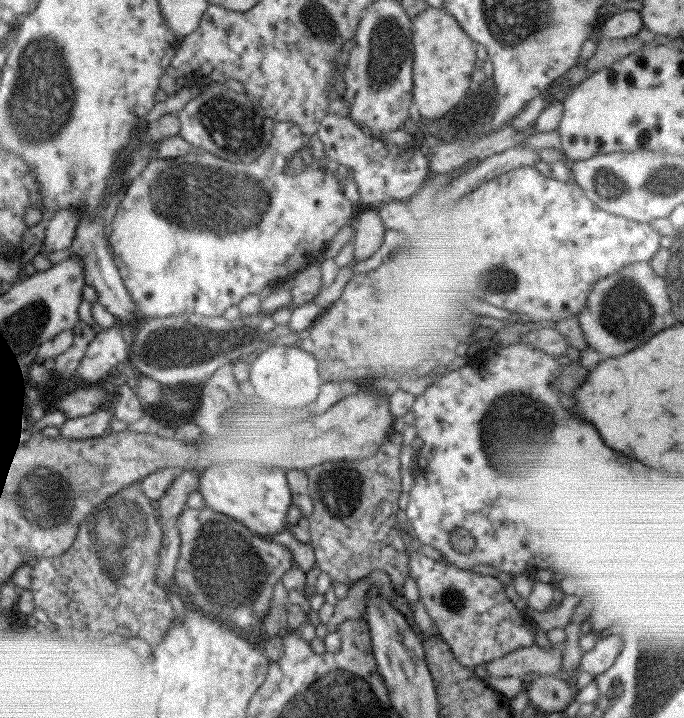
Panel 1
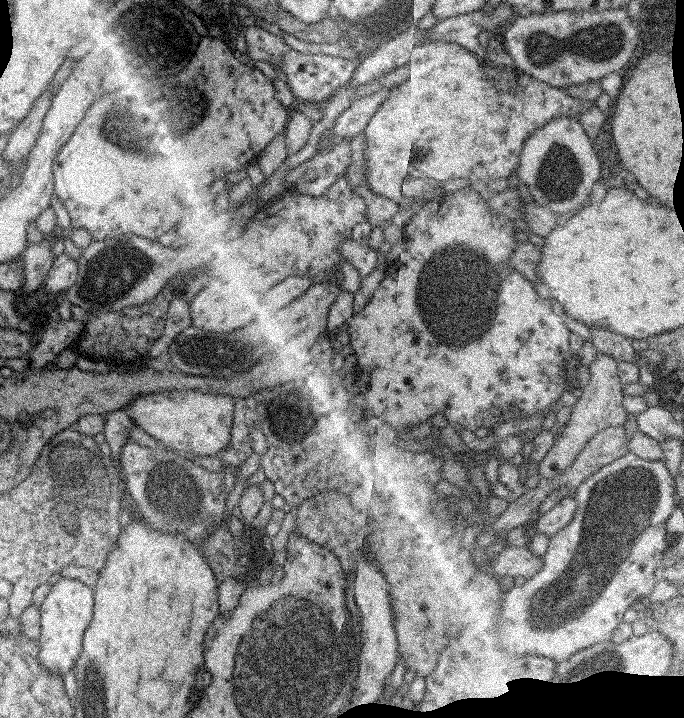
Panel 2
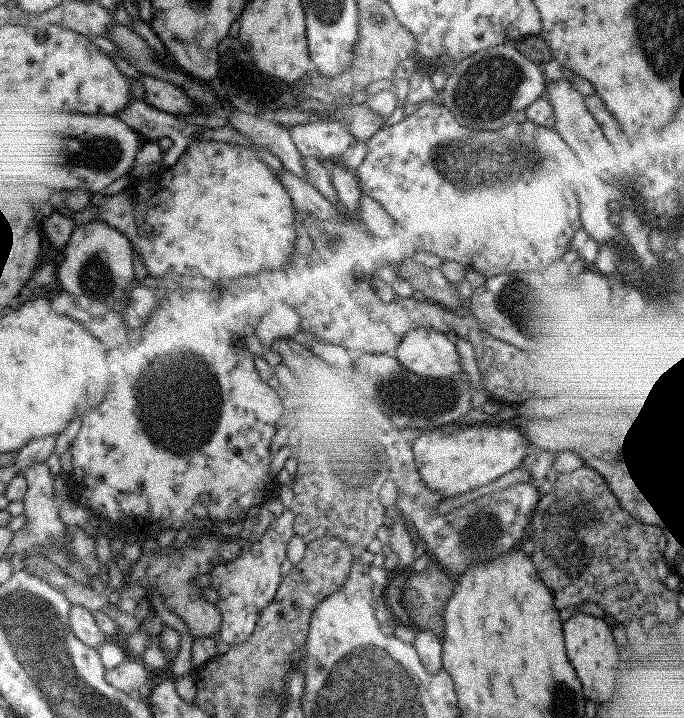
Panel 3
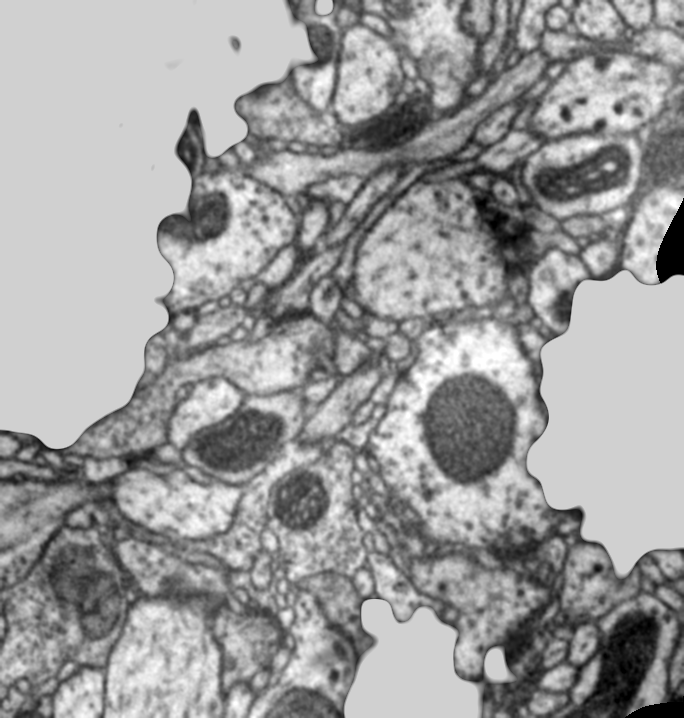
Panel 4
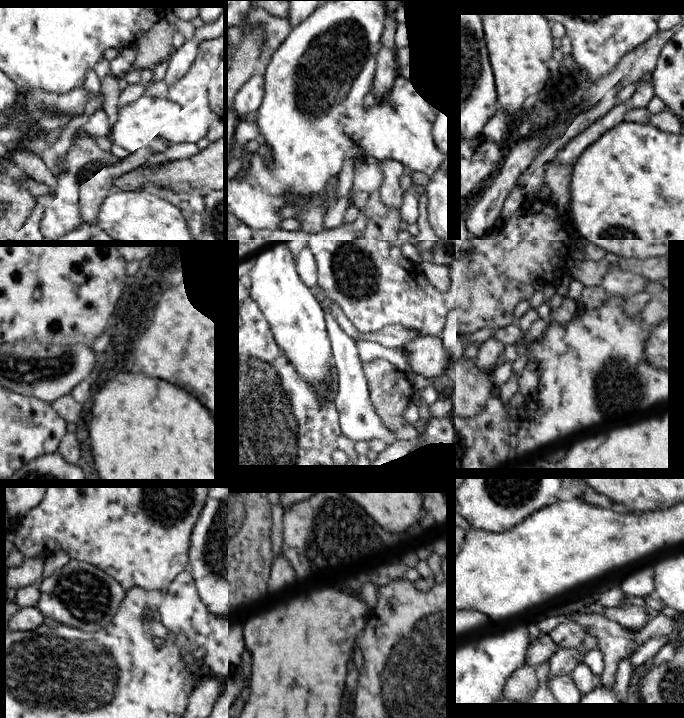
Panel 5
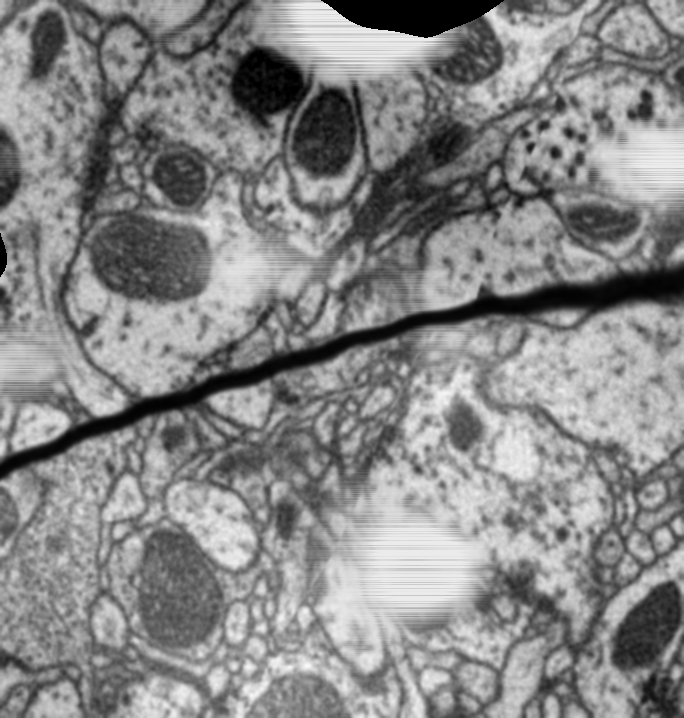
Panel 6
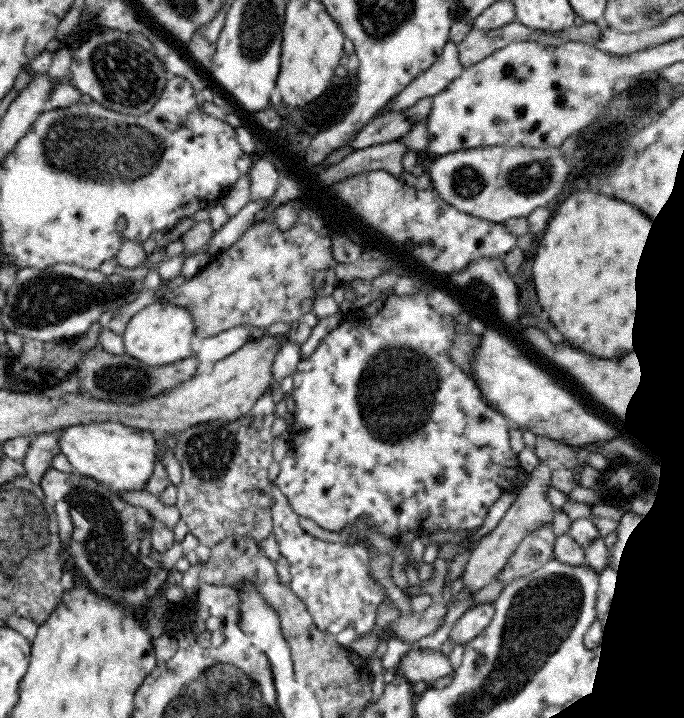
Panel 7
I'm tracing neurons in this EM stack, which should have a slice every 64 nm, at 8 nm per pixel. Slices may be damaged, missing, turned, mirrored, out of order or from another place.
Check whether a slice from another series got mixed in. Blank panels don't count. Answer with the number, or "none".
none

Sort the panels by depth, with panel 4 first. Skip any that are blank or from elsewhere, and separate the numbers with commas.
4, 3, 2, 7, 1, 5, 6

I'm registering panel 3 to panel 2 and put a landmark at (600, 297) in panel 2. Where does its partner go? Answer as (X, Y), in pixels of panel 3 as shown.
(37, 411)

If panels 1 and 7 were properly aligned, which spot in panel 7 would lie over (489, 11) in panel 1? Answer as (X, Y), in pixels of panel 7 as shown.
(358, 1)

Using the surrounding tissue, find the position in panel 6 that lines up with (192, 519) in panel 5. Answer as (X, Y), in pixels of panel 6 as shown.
(293, 103)

